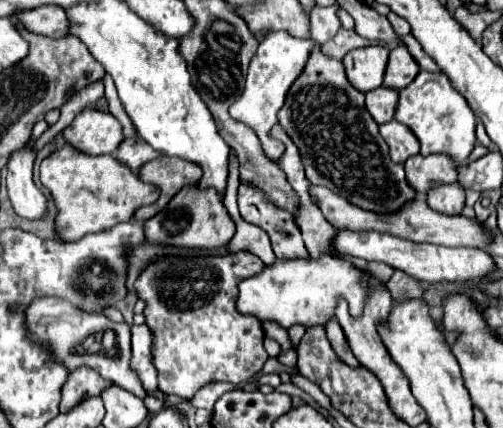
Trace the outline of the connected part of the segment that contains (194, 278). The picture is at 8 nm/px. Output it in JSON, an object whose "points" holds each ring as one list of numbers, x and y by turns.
{"points":[[251,252,223,254,223,256,197,256,197,258,163,258,151,264,137,280,135,290,139,298,147,302,145,318,147,326,155,332,155,348,153,360,159,372,159,390,165,394,177,394,183,398,191,398,201,386,217,380,225,380,231,384,247,382,255,376,265,360,269,358,263,340,265,332,261,328,259,318,251,314,241,314,237,310,239,282,251,278,265,270,265,264,259,256]]}

